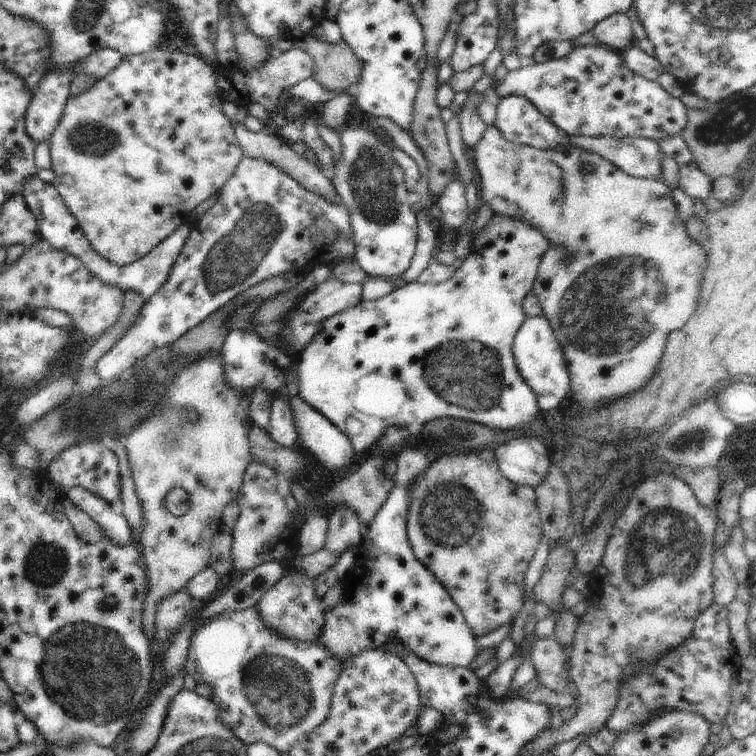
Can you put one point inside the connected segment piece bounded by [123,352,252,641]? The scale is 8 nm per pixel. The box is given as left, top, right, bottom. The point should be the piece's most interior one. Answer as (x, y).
(197, 441)

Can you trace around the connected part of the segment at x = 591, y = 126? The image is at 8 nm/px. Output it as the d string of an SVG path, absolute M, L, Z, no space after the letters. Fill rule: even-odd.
M584 45L574 48L571 54L547 63L529 62L522 68L497 79L496 96L502 101L512 97L526 97L530 103L558 128L569 135L585 137L644 137L657 143L665 138L680 135L687 125L687 106L664 91L658 81L634 74L626 65L622 54L604 45Z

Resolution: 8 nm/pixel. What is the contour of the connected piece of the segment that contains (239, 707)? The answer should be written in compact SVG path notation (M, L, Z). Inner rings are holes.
M257 606L245 611L228 611L196 628L190 639L183 666L186 674L213 690L212 700L222 722L247 746L262 741L278 752L289 752L303 734L312 733L328 718L331 698L343 664L317 640L289 641L267 629L259 617Z

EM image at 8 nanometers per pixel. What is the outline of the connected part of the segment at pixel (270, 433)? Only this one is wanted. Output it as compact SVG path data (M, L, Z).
M274 398L274 402L271 402L270 410L270 420L268 427L265 429L268 438L275 446L292 446L296 442L297 432L289 401Z

